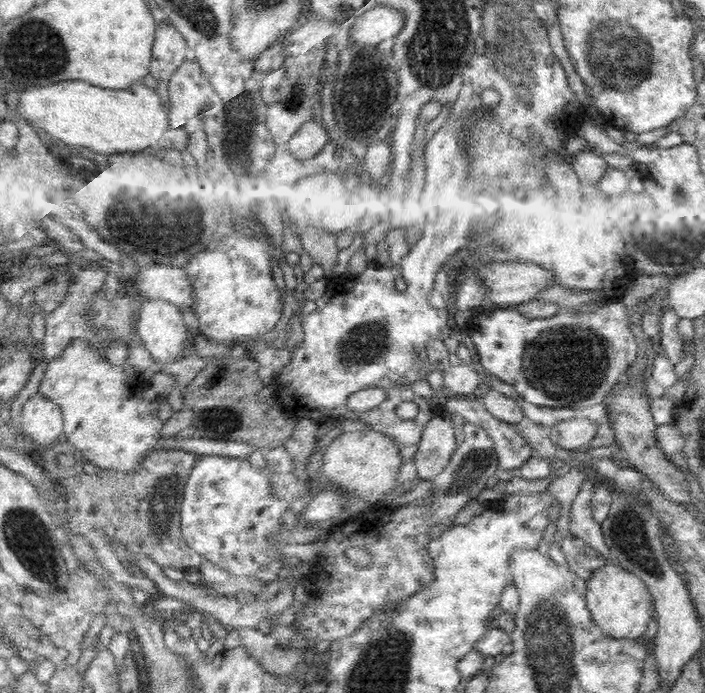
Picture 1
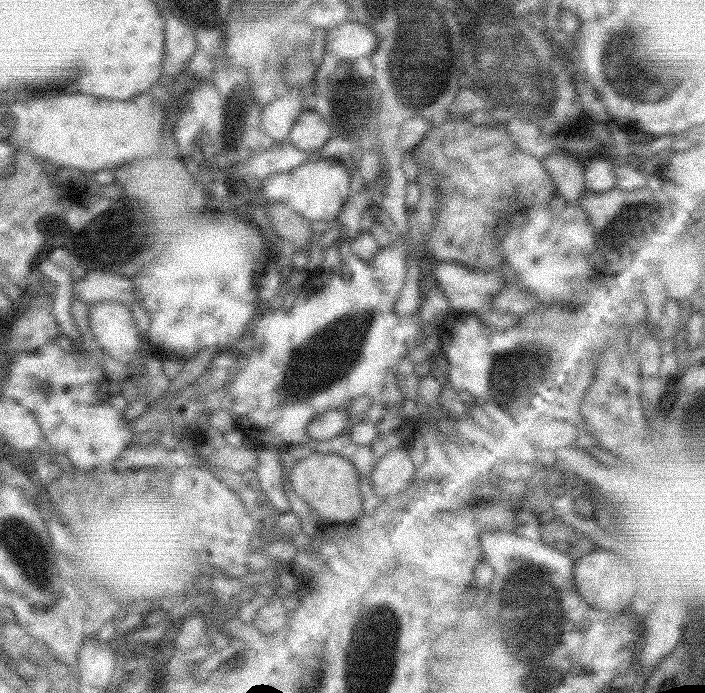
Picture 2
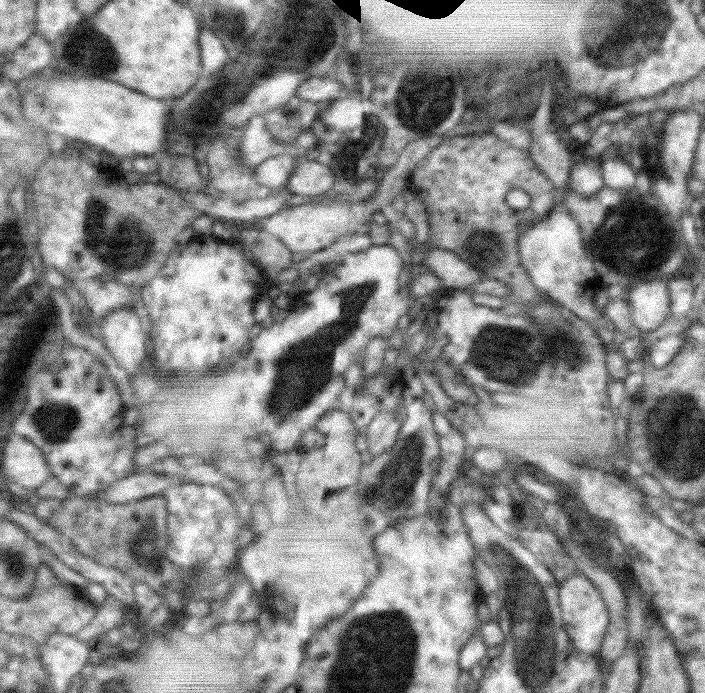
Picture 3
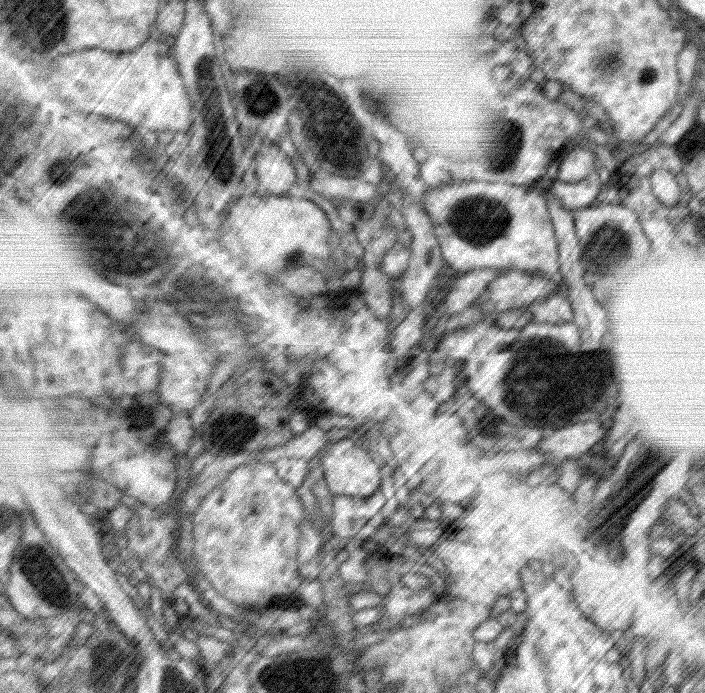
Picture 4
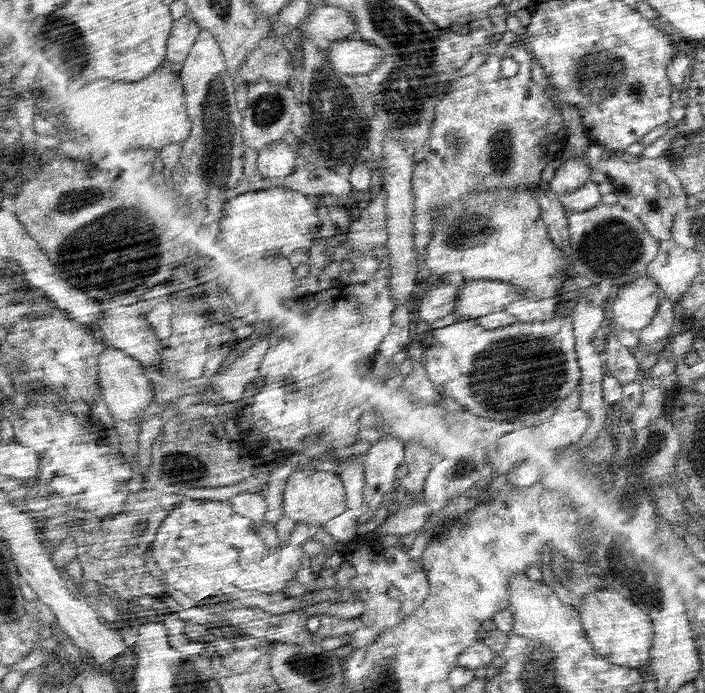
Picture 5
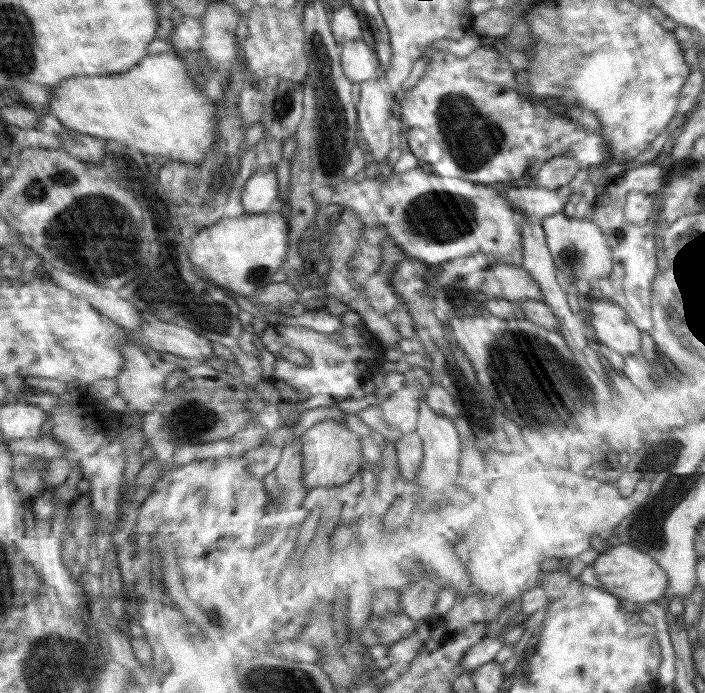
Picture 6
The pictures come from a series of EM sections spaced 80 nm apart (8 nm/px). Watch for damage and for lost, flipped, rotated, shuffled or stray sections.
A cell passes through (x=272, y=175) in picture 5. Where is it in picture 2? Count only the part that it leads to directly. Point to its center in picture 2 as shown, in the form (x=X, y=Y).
(x=314, y=130)

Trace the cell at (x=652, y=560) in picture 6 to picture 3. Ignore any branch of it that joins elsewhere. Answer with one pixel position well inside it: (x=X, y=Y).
(x=586, y=616)

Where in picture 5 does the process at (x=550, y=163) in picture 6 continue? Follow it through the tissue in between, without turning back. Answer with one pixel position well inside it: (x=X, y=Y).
(x=572, y=175)

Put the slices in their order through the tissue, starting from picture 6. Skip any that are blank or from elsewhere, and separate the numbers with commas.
6, 4, 5, 1, 2, 3

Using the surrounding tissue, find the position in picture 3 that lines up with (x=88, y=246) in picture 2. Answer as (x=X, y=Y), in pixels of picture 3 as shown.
(x=108, y=258)

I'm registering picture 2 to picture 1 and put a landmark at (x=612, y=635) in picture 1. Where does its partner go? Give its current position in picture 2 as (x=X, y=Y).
(x=604, y=601)

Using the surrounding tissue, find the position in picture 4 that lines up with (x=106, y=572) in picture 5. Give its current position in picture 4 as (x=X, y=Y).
(x=147, y=560)

